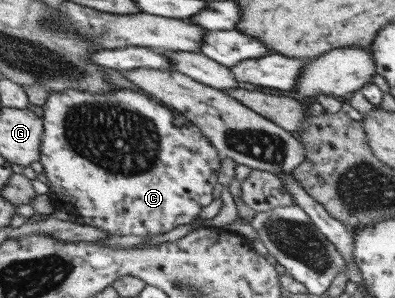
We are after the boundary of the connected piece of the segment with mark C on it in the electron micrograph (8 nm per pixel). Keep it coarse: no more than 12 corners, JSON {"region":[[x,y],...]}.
{"region":[[51,92],[49,197],[108,236],[195,221],[221,160],[141,92]]}

